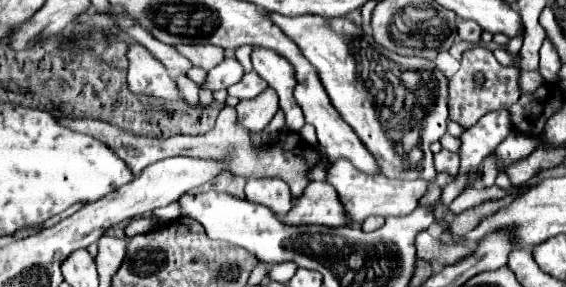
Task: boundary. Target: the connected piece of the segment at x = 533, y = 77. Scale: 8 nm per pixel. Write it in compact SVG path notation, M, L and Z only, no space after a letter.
M536 70L536 72L522 72L520 74L520 78L518 78L518 84L520 84L520 90L524 92L524 94L532 94L538 86L542 86L544 84L544 78L540 76L540 72Z

